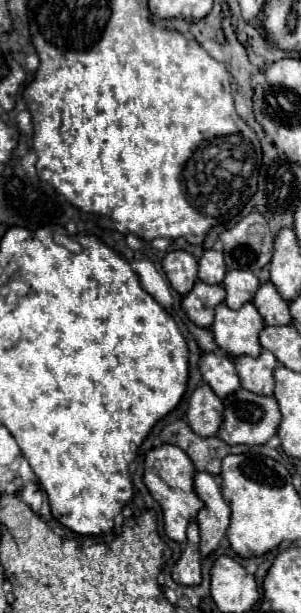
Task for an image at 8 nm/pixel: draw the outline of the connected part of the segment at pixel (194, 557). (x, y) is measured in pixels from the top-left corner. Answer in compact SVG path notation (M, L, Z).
M193 522L187 528L187 548L173 568L173 580L181 586L201 584L201 554L199 554L199 526Z

